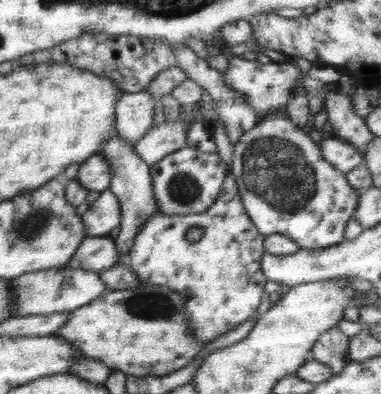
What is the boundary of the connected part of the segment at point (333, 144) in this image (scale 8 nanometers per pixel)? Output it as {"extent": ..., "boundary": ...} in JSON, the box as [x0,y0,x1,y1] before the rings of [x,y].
{"extent":[318,135,364,174],"boundary":[[[325,135],[324,139],[318,142],[318,147],[320,155],[345,174],[364,164],[364,152],[334,135]]]}

